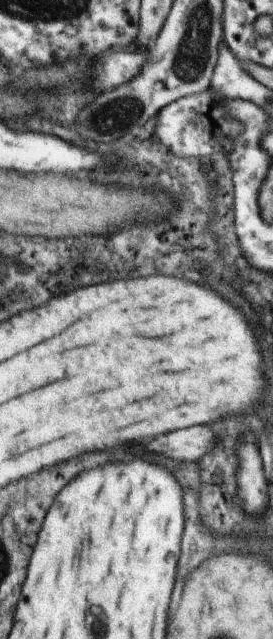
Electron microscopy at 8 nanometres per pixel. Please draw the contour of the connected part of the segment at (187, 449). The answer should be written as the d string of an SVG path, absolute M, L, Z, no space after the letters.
M196 425L172 433L164 433L164 437L156 437L144 445L148 453L158 453L176 461L196 463L207 454L213 443L213 434L208 427Z

